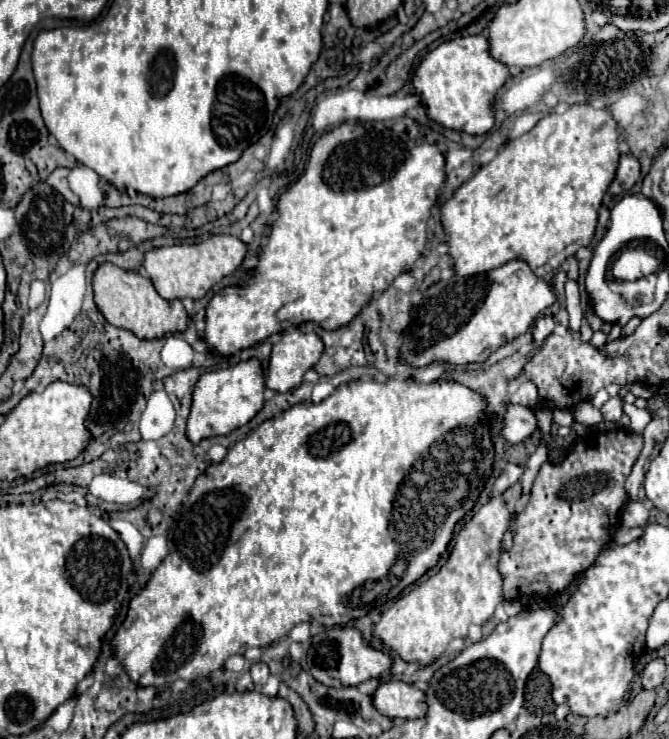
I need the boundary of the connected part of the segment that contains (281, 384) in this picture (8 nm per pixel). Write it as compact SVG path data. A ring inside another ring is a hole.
M288 329L272 347L266 371L266 387L274 391L290 391L302 383L302 377L312 369L324 351L324 343L316 333Z

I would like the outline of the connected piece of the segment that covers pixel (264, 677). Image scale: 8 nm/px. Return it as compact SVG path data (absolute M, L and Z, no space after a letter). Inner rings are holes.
M254 663L252 669L250 669L250 673L252 673L252 679L254 679L256 687L264 685L268 681L268 677L270 677L270 671L268 671L266 663Z

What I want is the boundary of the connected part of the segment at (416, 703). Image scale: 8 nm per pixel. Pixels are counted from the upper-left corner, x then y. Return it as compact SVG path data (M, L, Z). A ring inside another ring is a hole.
M402 681L380 683L372 693L372 703L390 719L418 719L426 713L424 691Z

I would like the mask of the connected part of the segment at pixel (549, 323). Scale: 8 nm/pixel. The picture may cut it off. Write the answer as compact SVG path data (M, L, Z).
M548 315L536 319L536 323L534 323L534 327L532 327L532 337L534 337L534 341L540 345L540 343L554 331L554 327L556 327L556 323L554 323L552 317L548 317Z

